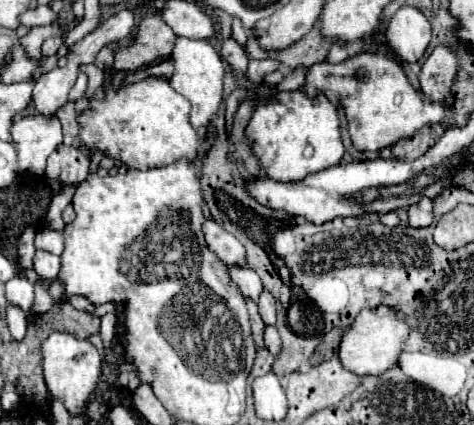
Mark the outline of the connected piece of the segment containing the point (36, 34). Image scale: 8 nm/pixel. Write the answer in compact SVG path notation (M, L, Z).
M37 26L37 28L31 28L27 36L19 38L17 40L17 46L23 46L27 58L31 60L41 60L41 46L47 38L51 38L55 32L61 32L59 26Z

